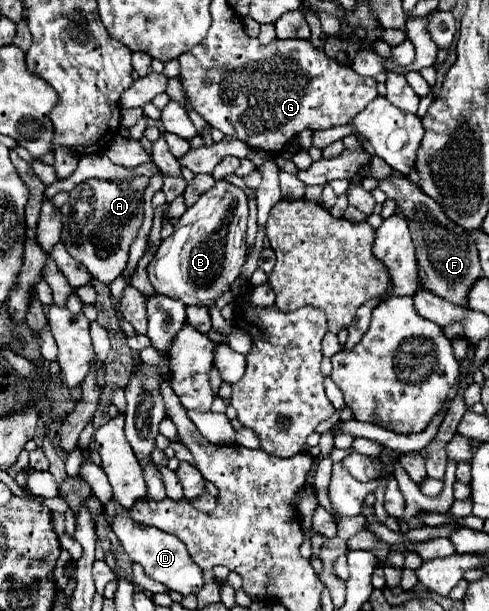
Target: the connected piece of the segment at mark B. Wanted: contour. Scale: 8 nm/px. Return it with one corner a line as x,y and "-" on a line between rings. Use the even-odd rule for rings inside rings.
216,181
216,185
202,193
200,199
186,209
186,213
176,221
174,233
162,241
154,259
148,265
148,277
156,293
180,299
184,305
214,305
214,301
230,291
230,285
238,279
242,265
246,263
246,221
248,221
248,197
242,189
230,185
228,181

